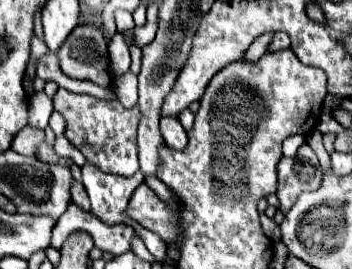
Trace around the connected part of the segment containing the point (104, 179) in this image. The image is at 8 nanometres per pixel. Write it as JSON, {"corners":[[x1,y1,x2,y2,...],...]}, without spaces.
{"corners":[[86,164,82,168,82,178,92,202,92,214,98,220,108,226,126,222,130,222,132,226,132,220,126,216,126,206,134,188,144,180,142,170,138,170,138,174,134,174,132,178,114,178,114,174,102,174,98,168]]}

